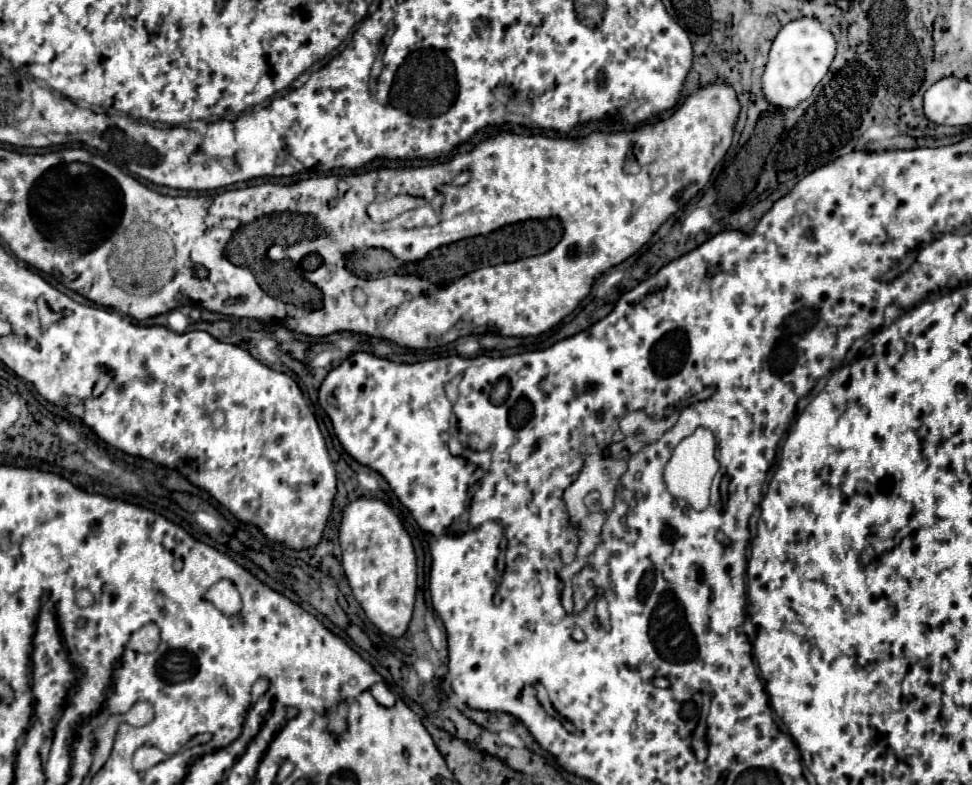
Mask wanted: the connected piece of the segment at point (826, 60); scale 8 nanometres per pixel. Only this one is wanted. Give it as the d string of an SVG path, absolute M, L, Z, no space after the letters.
M799 18L783 26L773 40L769 60L763 72L763 96L777 110L791 110L803 100L807 100L813 88L823 80L835 56L833 34L813 18Z

